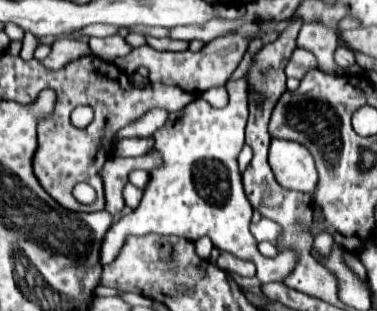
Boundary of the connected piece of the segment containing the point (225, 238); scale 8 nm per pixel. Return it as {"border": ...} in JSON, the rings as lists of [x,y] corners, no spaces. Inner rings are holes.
{"border":[[[246,78],[240,80],[230,80],[226,84],[230,102],[226,108],[212,108],[206,100],[196,98],[190,102],[190,106],[174,112],[168,116],[166,124],[154,132],[154,148],[160,150],[164,158],[164,166],[158,170],[150,172],[150,182],[144,190],[144,198],[140,206],[128,214],[122,216],[114,226],[108,230],[104,242],[102,242],[102,264],[110,264],[116,256],[118,250],[122,250],[126,236],[146,236],[146,234],[158,234],[158,236],[180,236],[186,240],[198,240],[202,236],[208,236],[212,244],[220,250],[228,250],[240,258],[250,258],[256,264],[256,277],[262,284],[268,282],[282,282],[298,264],[298,252],[294,248],[282,250],[278,254],[278,260],[266,258],[258,252],[254,236],[250,234],[250,220],[252,220],[252,206],[242,190],[242,180],[240,180],[240,170],[238,170],[238,154],[244,146],[244,128],[248,120],[248,86]]]}

